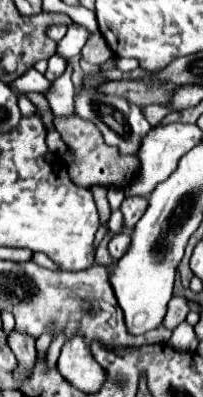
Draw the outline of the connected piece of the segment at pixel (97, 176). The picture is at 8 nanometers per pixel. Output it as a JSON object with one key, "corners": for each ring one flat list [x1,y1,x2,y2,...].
{"corners":[[73,112,71,116,55,116,53,120,57,132,61,134,63,142,69,150,75,152,73,164,69,166,69,176,75,184,79,186,93,186,93,184,103,184,103,186,127,186,133,176,139,170,139,160,133,156,119,156,115,146,107,146,103,142,103,136,99,132,99,128,95,124,91,124,89,120,83,120,77,112]]}

